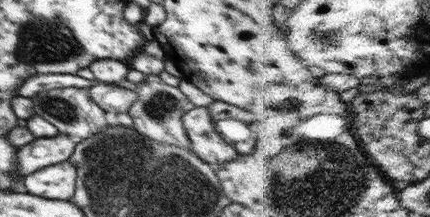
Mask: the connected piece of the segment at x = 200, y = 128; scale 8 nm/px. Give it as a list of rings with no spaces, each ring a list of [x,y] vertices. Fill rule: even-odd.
[[[194,107],[186,114],[182,114],[181,120],[186,128],[192,149],[203,162],[216,167],[235,160],[239,155],[215,130],[208,107]]]

